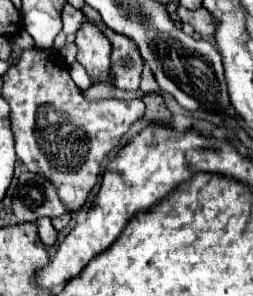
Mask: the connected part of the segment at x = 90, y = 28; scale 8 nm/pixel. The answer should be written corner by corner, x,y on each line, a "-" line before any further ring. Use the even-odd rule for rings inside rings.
86,22
82,30
76,32
78,56
76,60
86,68
92,82
110,82
110,52
112,46
108,38
102,34
100,26
94,22

